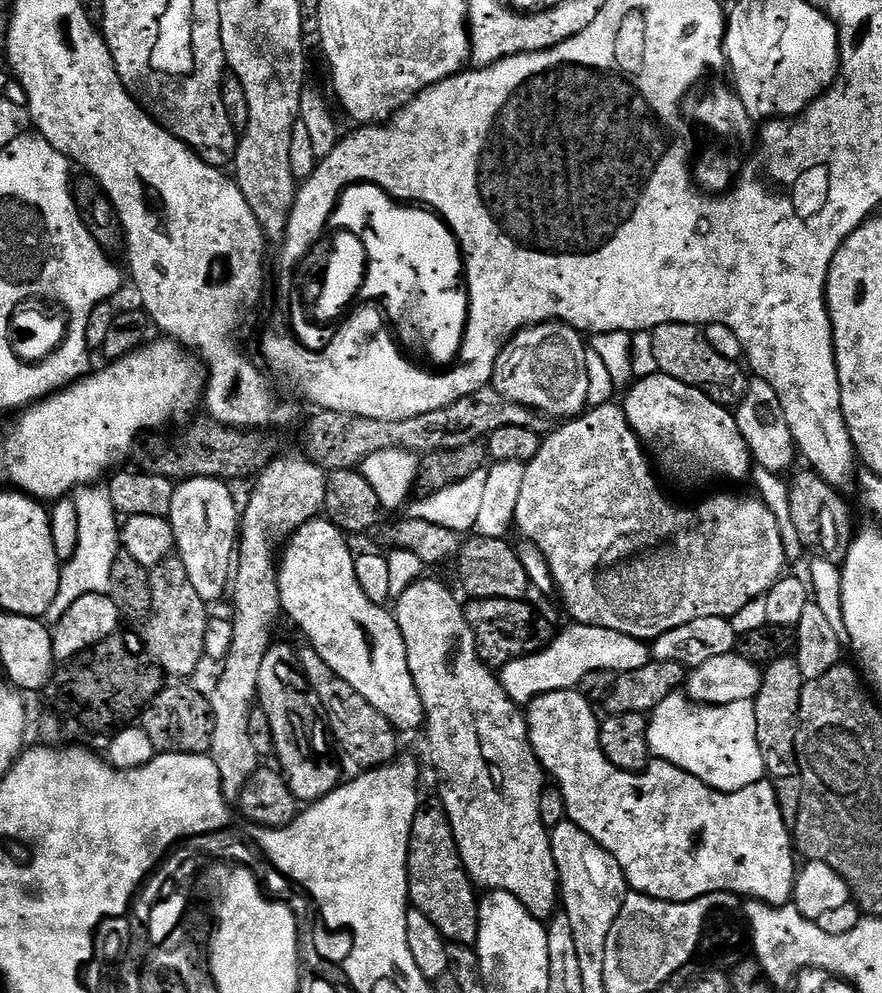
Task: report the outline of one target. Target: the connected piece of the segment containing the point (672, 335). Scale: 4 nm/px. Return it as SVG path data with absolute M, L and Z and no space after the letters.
M679 318L657 323L650 332L650 344L655 349L655 363L669 376L677 376L688 384L711 390L713 393L721 392L721 394L716 393L721 397L743 397L746 379L744 380L739 366L735 364L735 359L715 349L707 340L705 333L700 328L699 330L696 328L699 327L695 323L685 322Z

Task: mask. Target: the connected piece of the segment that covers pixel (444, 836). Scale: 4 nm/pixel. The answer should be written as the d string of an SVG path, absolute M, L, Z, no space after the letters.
M439 802L425 803L416 812L408 843L408 894L411 903L417 909L423 910L449 941L472 946L476 943L480 929L480 905L475 890L477 891L474 881L465 871L460 851L456 849L456 839L444 805Z

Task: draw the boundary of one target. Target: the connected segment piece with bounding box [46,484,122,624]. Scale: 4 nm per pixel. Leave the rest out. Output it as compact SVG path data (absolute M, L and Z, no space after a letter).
M81 485L75 491L74 499L78 510L78 546L61 567L59 592L46 613L47 619L54 624L82 594L93 591L94 587L104 588L109 585L110 570L113 569L114 558L122 542L120 516L106 486Z

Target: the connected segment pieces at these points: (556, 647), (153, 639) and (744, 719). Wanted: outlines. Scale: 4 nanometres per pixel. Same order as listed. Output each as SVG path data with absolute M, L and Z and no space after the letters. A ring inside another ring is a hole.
M569 623L569 628L557 631L540 649L529 651L505 663L499 669L500 683L517 705L527 706L542 692L555 692L557 688L572 688L583 676L592 672L595 664L640 666L645 663L646 652L640 649L635 635L619 632L617 628L601 628L598 624Z
M173 559L173 564L165 563L152 572L152 607L147 613L148 645L147 651L158 658L165 673L176 678L188 678L188 675L205 659L204 643L210 615L205 597L194 590L190 574L186 574L183 562ZM204 604L207 604L204 605ZM160 656L160 657L159 657Z
M674 691L657 708L653 708L648 722L648 746L672 766L685 768L703 784L720 792L736 792L748 784L755 784L766 772L764 751L758 742L756 705L752 700L735 700L729 704L700 704L694 706L687 695Z

